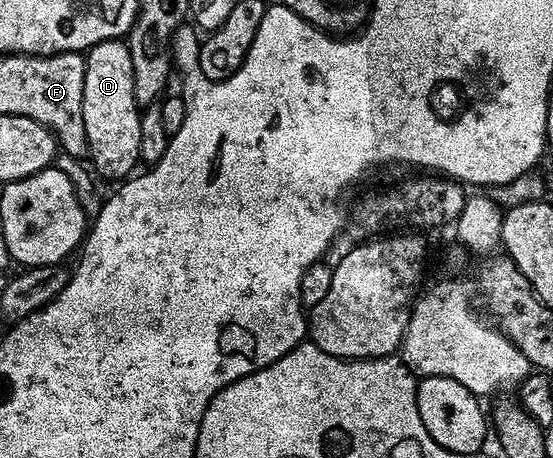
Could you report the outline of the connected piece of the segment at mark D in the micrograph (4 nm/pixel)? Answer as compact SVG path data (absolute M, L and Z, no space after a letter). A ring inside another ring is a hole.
M124 39L104 40L84 53L85 73L83 74L83 130L88 159L93 159L92 171L98 176L106 176L112 182L121 182L138 167L139 122L141 112L135 98L135 76L131 70L131 54Z

